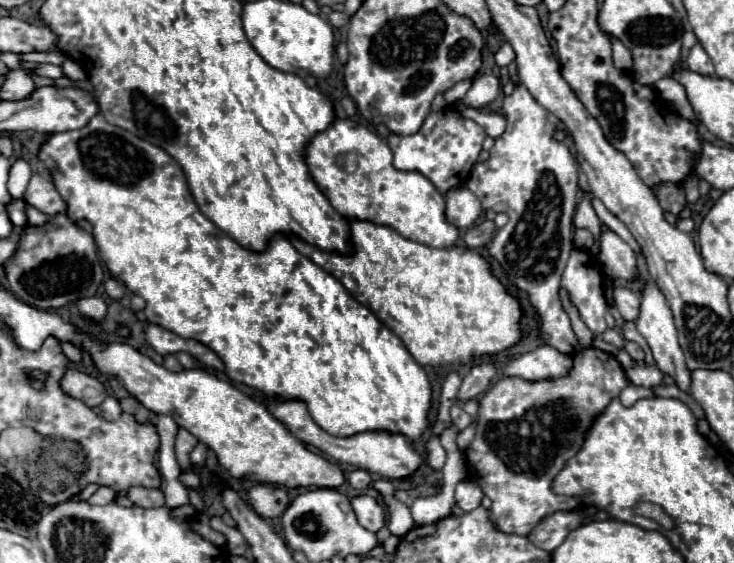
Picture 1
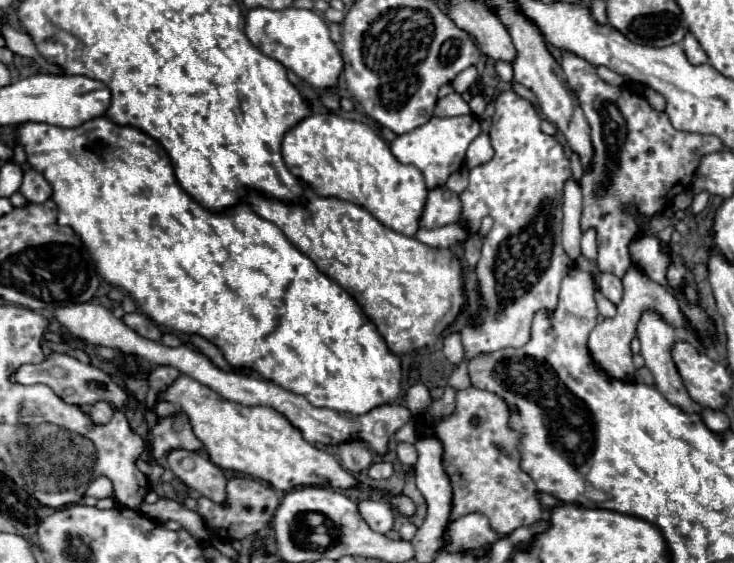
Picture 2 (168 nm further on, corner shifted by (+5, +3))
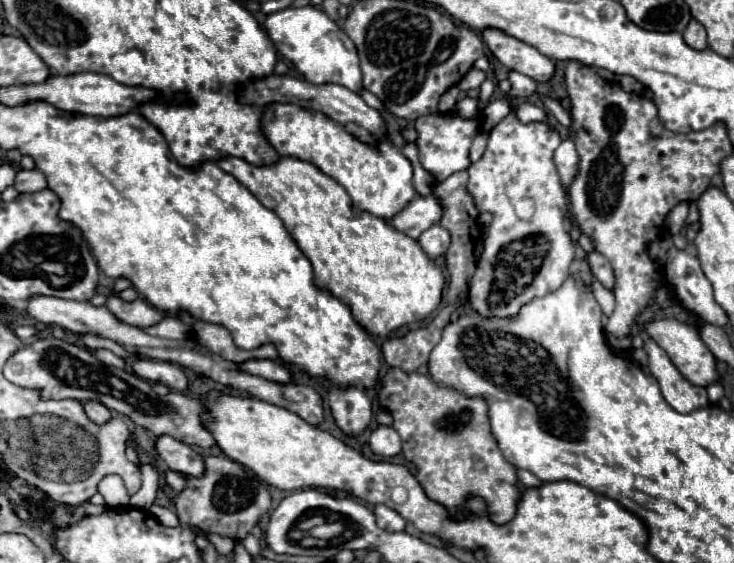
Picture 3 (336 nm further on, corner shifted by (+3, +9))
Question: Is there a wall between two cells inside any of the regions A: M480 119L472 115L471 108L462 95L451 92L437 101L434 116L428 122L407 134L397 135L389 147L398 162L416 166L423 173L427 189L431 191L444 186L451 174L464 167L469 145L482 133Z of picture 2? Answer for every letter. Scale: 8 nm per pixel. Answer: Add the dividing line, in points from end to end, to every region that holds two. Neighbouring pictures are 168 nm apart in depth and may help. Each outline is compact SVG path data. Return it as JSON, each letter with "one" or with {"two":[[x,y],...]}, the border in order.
{"A":{"two":[[434,115],[453,115],[471,115]]}}

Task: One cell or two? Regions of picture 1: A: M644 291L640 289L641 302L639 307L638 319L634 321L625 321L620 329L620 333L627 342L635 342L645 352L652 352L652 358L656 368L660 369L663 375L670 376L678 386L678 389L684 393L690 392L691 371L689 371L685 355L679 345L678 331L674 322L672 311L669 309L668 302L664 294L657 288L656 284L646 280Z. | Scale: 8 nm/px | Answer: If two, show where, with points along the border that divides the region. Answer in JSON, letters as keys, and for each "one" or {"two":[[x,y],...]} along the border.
{"A":{"two":[[636,322],[636,328],[649,349]]}}

